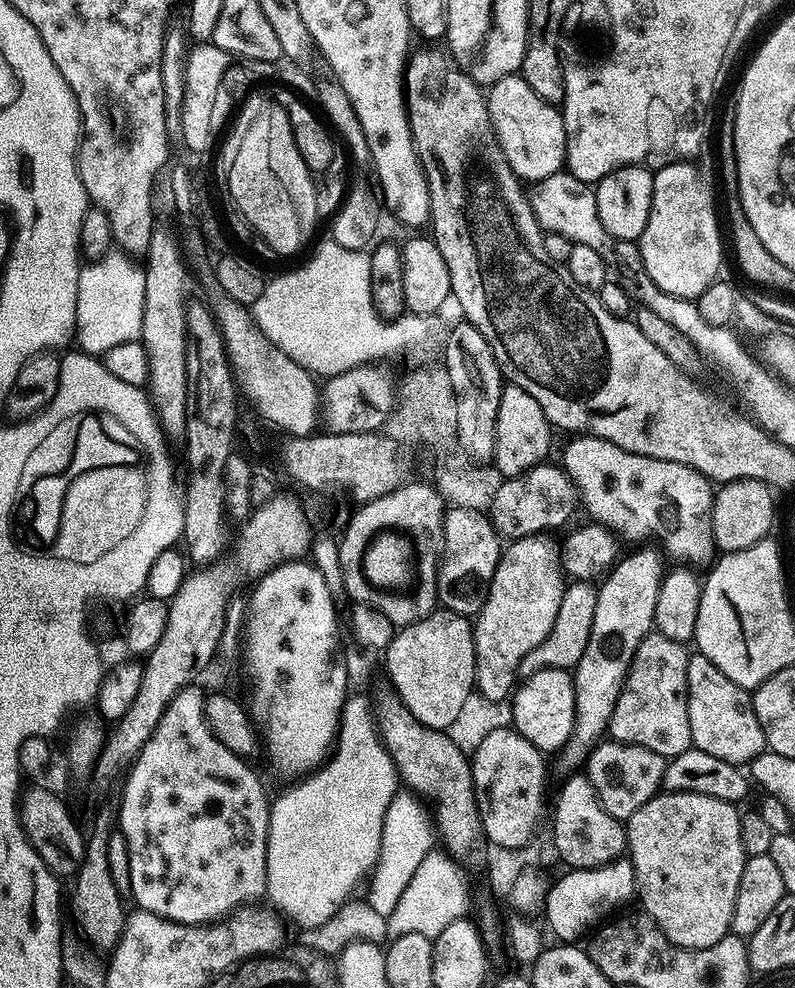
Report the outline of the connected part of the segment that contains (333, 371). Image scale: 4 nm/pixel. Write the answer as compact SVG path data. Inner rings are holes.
M324 238L301 268L269 279L250 311L260 332L269 342L317 378L337 376L359 364L383 361L383 356L392 356L403 348L412 348L419 340L428 340L432 336L433 321L429 317L415 314L405 314L399 318L382 316L372 297L369 253L346 250L346 246L338 246L338 242L330 238Z

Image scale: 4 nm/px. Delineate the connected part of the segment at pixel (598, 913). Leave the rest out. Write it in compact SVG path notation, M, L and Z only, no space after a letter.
M619 857L600 867L569 869L552 887L544 899L546 920L554 937L561 943L575 943L588 928L593 929L606 914L635 895L636 876L631 860Z

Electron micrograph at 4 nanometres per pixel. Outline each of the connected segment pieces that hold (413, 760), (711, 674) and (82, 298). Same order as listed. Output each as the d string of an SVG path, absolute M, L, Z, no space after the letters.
M391 698L384 705L378 708L378 727L380 730L380 740L383 741L392 761L396 763L396 771L399 779L404 780L409 789L415 793L425 794L424 792L433 792L436 795L436 812L434 808L434 820L438 827L438 836L442 841L443 847L449 853L468 852L479 841L482 836L480 826L480 811L476 805L476 792L472 788L472 766L469 757L464 756L464 752L448 737L447 731L431 728L430 726L422 726L418 722L418 718L414 718L414 714L410 714L410 710L406 710L406 706L399 698Z
M699 654L688 657L686 686L692 747L706 750L706 754L714 754L714 758L722 758L737 766L747 765L748 761L765 751L764 731L754 714L749 689L730 682L730 678L710 662L710 658Z
M109 250L81 267L74 329L79 351L103 354L122 342L140 339L146 278L143 267L132 260L123 251Z

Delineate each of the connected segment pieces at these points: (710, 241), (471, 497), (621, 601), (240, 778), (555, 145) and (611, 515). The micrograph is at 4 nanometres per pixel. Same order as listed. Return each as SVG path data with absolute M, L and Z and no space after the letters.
M681 162L679 164L667 164L665 168L655 169L655 172L652 178L652 201L650 202L650 218L646 222L646 230L640 236L639 241L638 241L639 246L640 246L640 253L642 254L642 262L646 266L646 274L650 274L650 278L654 278L654 282L656 283L656 285L659 286L659 288L661 288L662 290L666 290L666 294L674 294L675 296L681 296L682 298L686 298L687 300L695 300L697 296L700 296L702 294L702 290L706 290L706 286L710 286L721 275L720 263L722 263L724 260L724 246L726 250L726 244L725 244L725 241L724 241L724 244L722 241L720 241L720 222L722 226L721 217L720 217L720 220L718 217L716 217L716 196L714 193L712 193L711 186L708 185L706 181L704 181L703 174L700 173L699 170L696 169L694 165L692 165L692 162Z
M443 366L437 367L436 376L428 372L410 373L398 396L402 412L404 408L404 424L400 424L399 415L393 414L388 419L386 432L402 446L412 443L429 448L434 464L430 477L433 488L449 507L484 512L491 507L504 477L495 465L477 463L456 437L458 425L453 405L447 399L443 400L443 396L447 397L449 392L447 370Z
M636 548L629 556L621 555L599 585L590 642L586 642L586 651L574 669L576 722L570 738L558 753L558 759L572 768L568 770L579 769L576 767L579 764L581 767L589 752L601 743L634 654L653 631L654 606L658 603L658 590L666 571L665 553L657 548Z
M189 686L183 688L172 699L170 706L166 706L166 714L162 714L162 722L150 734L146 746L138 754L138 758L132 763L132 767L126 773L124 784L124 797L120 800L120 816L118 812L118 830L126 838L128 843L128 857L130 858L130 874L127 887L132 888L132 896L136 899L135 907L142 912L158 914L167 920L173 920L179 924L199 924L209 926L231 917L243 904L252 904L256 899L263 897L268 890L266 882L266 850L268 849L268 813L270 811L270 795L264 789L260 776L251 768L249 761L242 756L236 756L210 730L208 719L204 716L205 689Z
M513 74L494 82L486 92L488 109L494 122L494 130L506 160L521 181L535 182L550 178L550 174L565 167L568 131L564 125L563 111L557 105L548 104L525 82L523 76Z
M576 434L571 437L572 440L564 448L564 461L562 461L562 467L567 472L568 477L572 479L572 483L575 484L579 497L582 499L582 504L588 507L588 512L593 521L603 524L605 527L615 530L617 533L625 532L628 536L648 536L652 532L652 528L658 535L664 539L663 547L666 549L667 555L681 556L681 561L684 562L696 562L692 560L708 560L713 559L712 552L714 553L714 545L712 543L712 498L714 495L713 481L709 480L707 475L702 472L696 472L690 466L685 464L679 464L678 462L670 462L669 460L659 460L658 458L650 458L649 456L643 456L642 454L634 454L633 452L627 452L622 450L618 446L614 446L614 442L609 440L603 440L597 436L589 436L587 434Z

